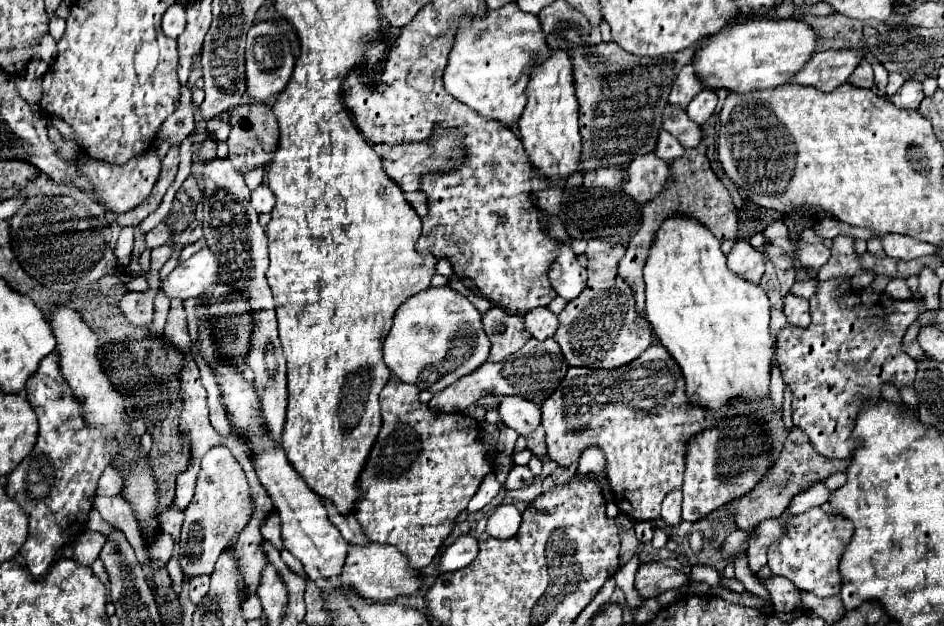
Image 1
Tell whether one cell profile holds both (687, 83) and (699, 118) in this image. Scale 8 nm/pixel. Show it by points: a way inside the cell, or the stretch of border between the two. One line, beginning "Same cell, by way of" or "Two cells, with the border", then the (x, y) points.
Two cells, with the border (686, 109), (688, 107), (688, 104), (692, 101), (692, 98), (694, 98), (696, 94), (699, 94), (705, 87)

